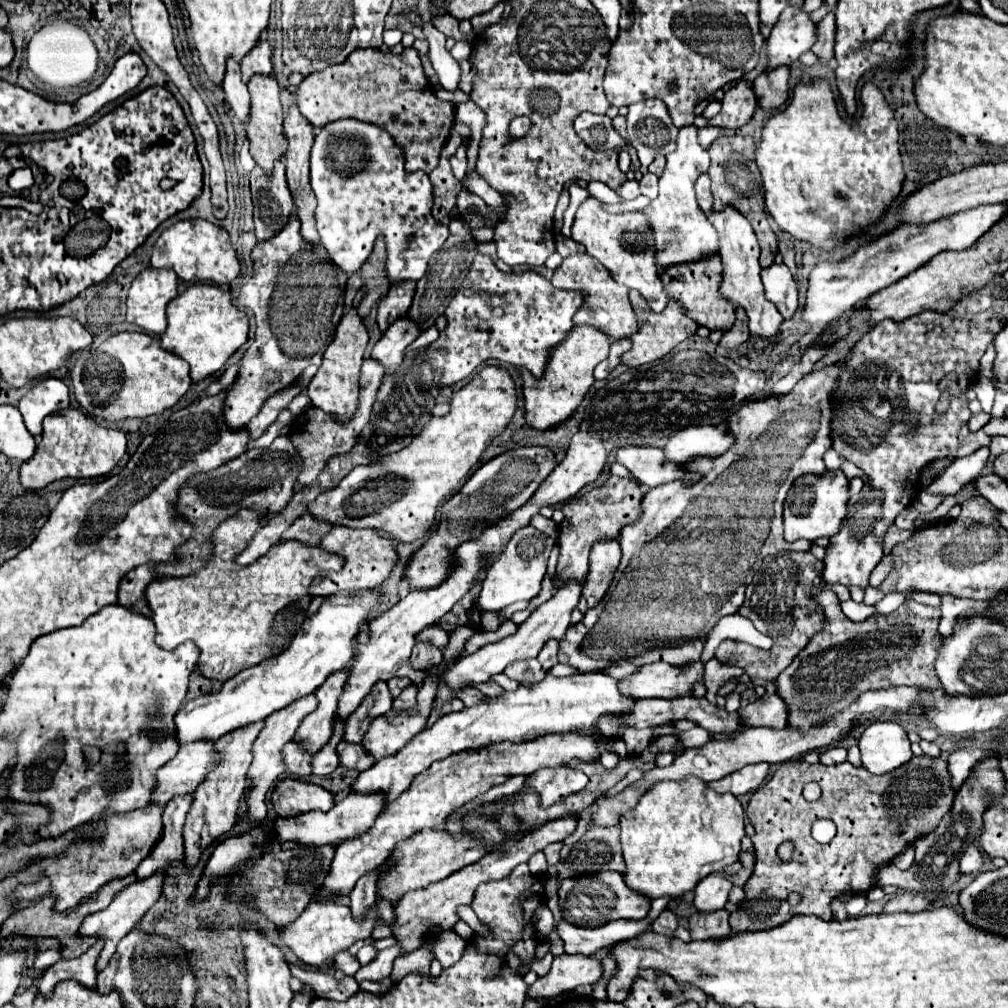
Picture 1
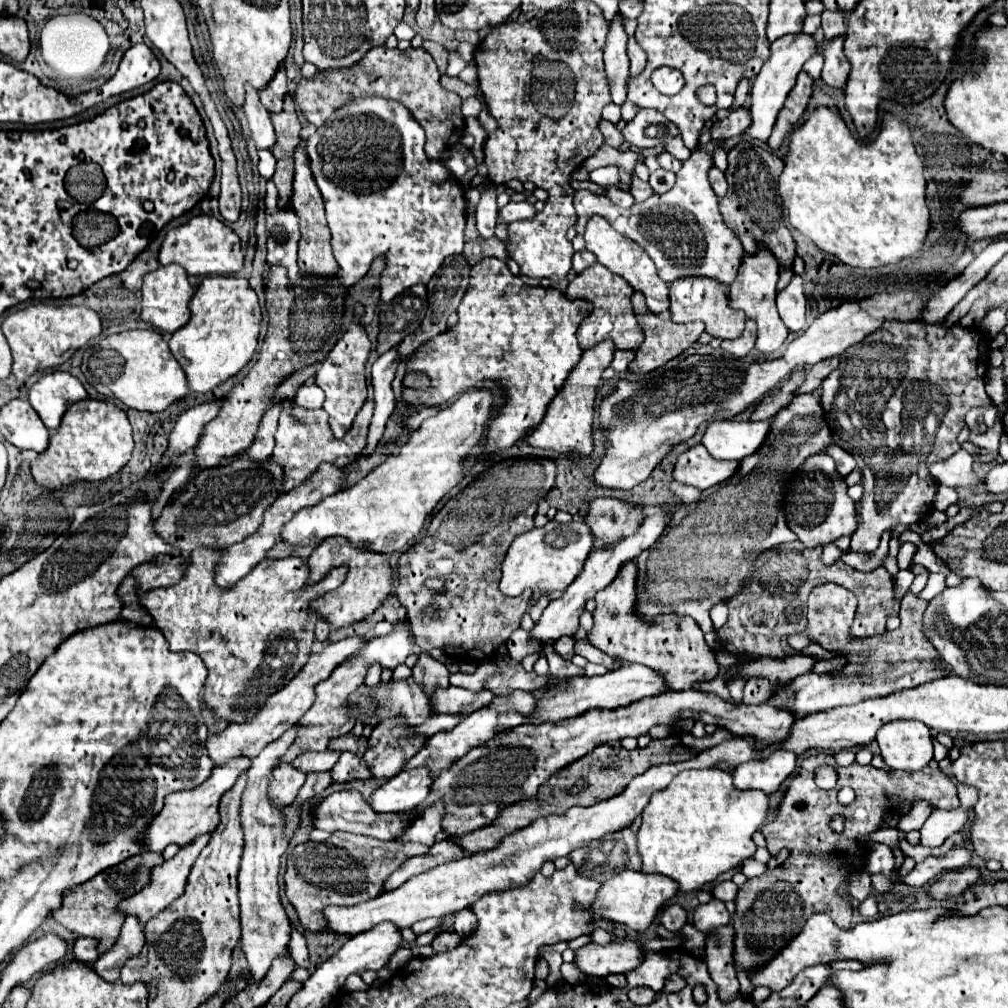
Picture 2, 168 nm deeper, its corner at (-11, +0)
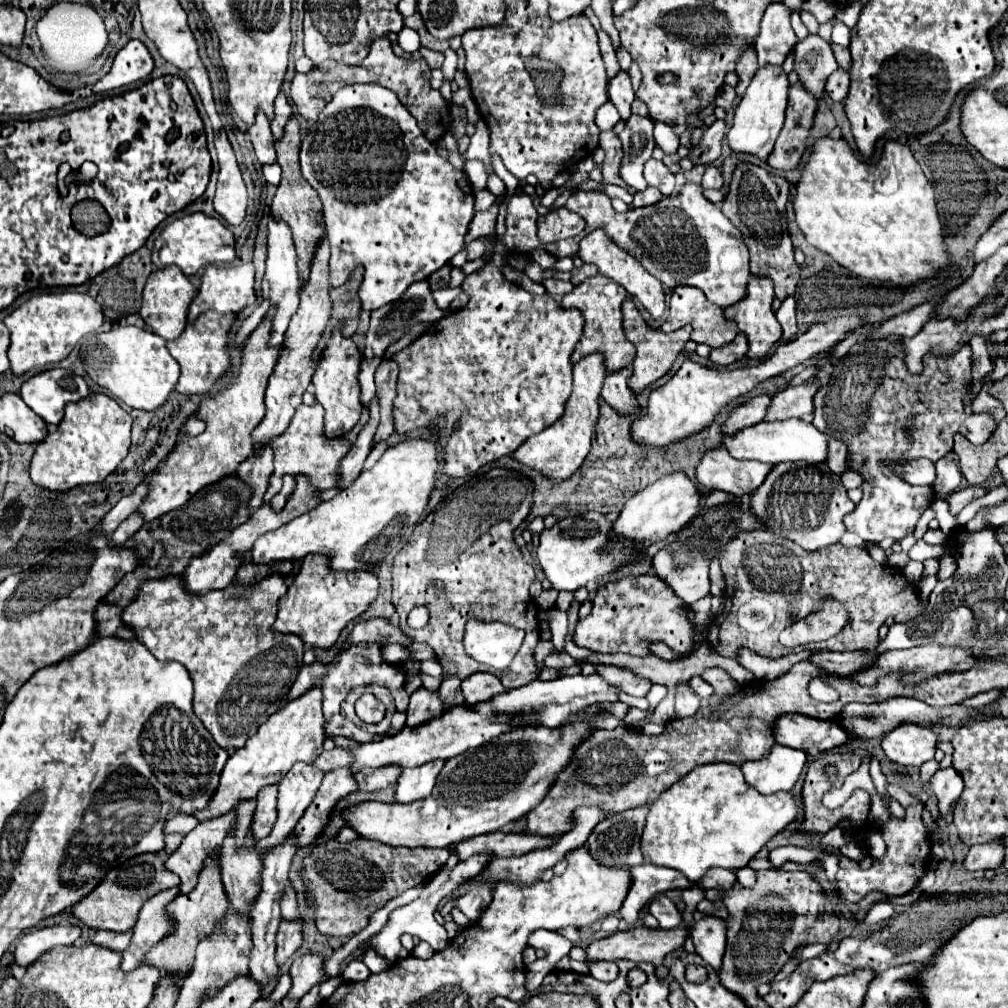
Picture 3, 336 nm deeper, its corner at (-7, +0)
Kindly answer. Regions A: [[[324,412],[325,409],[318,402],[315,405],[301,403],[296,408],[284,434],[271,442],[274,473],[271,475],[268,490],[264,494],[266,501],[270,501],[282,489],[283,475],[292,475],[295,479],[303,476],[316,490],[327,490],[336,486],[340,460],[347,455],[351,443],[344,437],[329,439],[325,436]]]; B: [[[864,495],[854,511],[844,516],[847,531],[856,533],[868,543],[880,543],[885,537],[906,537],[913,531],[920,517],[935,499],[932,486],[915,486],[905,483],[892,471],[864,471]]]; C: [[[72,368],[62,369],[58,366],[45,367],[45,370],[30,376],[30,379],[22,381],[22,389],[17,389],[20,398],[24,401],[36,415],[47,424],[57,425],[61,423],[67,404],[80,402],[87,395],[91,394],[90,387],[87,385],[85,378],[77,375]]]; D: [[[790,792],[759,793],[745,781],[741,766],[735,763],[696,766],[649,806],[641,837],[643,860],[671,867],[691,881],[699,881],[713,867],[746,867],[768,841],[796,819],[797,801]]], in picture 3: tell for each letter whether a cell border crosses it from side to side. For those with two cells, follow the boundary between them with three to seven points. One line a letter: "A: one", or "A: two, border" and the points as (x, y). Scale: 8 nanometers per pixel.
A: one
B: one
C: one
D: one

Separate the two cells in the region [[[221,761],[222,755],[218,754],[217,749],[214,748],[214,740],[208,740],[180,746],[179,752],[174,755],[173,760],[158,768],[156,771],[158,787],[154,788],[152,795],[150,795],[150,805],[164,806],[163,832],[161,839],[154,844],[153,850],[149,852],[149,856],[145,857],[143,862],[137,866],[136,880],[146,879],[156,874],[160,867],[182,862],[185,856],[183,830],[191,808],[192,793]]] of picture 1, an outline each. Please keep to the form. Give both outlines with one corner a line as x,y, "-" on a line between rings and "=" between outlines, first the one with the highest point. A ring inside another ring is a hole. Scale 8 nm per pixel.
214,740
180,746
173,760
156,771
158,787
150,795
150,805
166,806
177,795
192,794
221,761
=
185,794
173,797
164,806
162,837
137,866
136,880
156,874
160,867
182,862
185,856
183,830
191,803
192,794

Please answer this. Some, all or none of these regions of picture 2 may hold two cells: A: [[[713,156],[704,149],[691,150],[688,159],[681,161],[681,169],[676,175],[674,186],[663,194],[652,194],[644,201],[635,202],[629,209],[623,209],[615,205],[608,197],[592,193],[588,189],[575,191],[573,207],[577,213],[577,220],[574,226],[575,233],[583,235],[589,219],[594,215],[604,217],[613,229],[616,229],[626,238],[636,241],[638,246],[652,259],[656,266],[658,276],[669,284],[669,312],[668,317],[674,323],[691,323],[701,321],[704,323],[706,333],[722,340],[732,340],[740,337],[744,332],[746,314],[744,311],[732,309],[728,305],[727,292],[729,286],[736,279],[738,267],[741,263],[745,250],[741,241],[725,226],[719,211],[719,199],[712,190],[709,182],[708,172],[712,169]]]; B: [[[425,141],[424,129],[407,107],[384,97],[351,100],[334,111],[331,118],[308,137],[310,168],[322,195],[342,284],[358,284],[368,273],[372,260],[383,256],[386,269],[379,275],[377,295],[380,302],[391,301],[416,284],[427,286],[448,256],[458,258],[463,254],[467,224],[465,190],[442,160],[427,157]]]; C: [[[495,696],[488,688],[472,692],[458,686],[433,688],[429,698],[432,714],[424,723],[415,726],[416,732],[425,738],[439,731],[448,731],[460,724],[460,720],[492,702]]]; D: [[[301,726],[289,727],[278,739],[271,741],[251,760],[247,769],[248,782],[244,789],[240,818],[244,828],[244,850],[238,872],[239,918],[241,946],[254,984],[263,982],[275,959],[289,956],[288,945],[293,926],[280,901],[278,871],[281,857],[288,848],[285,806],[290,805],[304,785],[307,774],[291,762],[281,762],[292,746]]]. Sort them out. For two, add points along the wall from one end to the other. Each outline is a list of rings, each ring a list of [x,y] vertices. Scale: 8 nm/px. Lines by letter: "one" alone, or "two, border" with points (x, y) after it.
A: two, border (669, 284), (683, 276), (698, 275), (715, 278), (728, 286)
B: one
C: two, border (433, 714), (458, 715), (462, 718)
D: two, border (280, 761), (272, 771), (268, 791), (271, 802), (284, 808)

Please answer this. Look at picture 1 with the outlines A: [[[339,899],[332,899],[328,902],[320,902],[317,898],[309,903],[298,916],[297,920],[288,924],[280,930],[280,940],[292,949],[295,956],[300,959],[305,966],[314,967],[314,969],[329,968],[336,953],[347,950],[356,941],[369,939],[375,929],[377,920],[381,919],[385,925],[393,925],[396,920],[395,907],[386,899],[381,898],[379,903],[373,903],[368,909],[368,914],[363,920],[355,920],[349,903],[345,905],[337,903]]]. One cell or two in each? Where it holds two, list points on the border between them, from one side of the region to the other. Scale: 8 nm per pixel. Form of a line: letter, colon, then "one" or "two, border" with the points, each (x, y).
A: one

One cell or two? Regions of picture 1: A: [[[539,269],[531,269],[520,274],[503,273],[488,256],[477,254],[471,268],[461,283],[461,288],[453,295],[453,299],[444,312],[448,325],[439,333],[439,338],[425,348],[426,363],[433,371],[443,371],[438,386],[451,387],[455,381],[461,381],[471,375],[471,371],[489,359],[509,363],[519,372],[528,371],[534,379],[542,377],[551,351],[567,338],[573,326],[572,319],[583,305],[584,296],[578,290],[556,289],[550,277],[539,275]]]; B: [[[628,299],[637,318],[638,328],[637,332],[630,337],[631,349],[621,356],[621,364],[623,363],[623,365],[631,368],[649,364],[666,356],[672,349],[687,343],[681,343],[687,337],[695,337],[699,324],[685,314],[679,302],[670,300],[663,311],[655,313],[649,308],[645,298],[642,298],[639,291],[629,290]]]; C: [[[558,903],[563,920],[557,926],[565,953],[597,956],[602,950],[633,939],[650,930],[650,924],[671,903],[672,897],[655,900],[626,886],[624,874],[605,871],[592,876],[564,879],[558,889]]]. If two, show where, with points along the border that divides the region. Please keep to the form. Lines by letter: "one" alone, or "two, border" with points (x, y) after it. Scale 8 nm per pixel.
A: one
B: one
C: two, border (652, 900), (646, 916), (641, 920), (615, 919), (594, 927), (578, 926), (563, 920)

